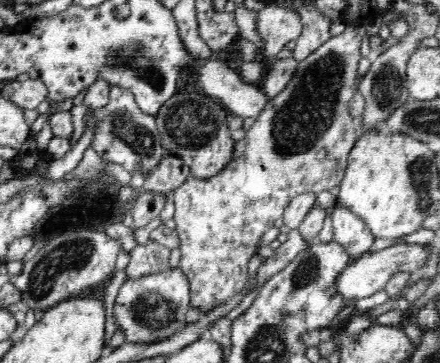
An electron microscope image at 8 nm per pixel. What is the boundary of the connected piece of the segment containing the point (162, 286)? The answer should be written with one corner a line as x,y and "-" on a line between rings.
179,267
128,279
120,286
113,307
115,326
126,335
126,341
149,345
174,334
186,325
190,306
189,280

